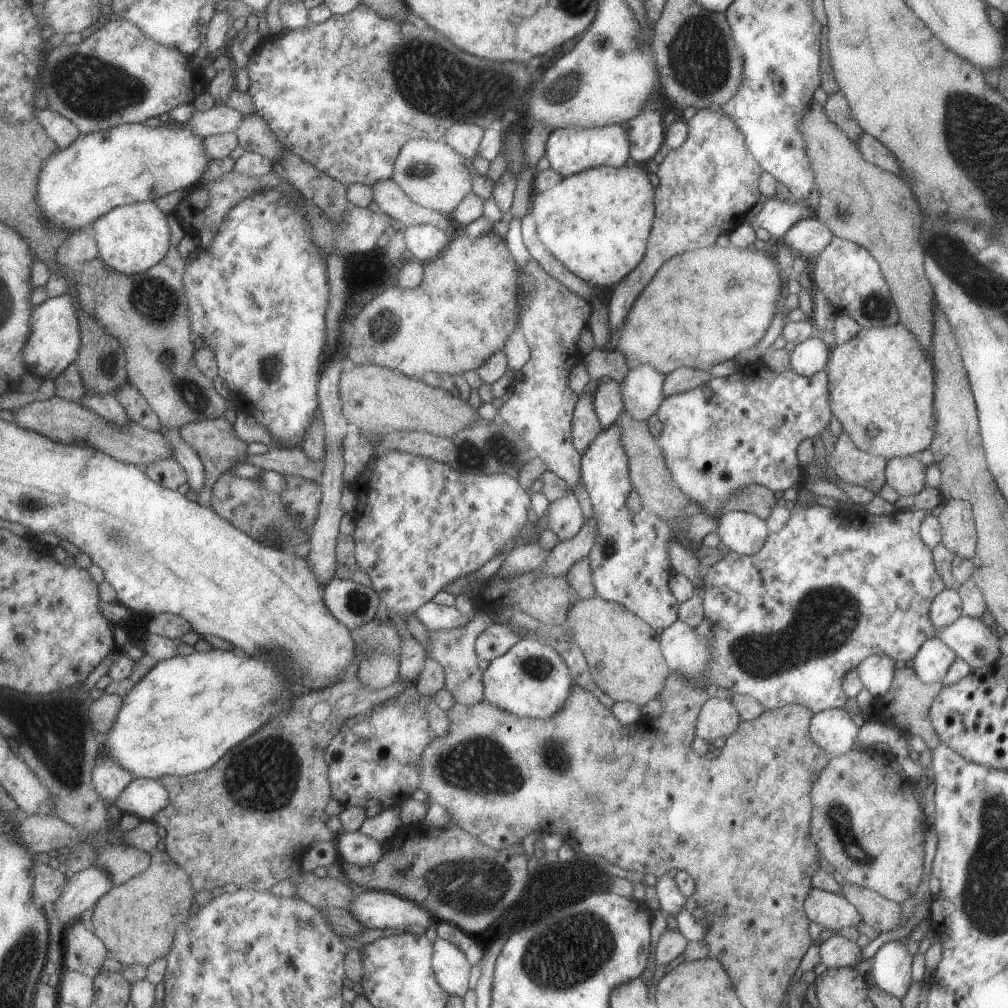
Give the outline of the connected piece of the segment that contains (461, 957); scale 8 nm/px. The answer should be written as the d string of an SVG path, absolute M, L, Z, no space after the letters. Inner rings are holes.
M437 938L433 948L433 970L439 980L439 986L449 996L463 998L469 992L473 965L467 960L465 952L461 952L453 942Z

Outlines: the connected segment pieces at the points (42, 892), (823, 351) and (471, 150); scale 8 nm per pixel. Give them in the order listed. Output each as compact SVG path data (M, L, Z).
M36 863L33 868L35 874L35 904L37 906L45 904L45 902L55 902L57 898L61 898L61 892L67 886L67 876L55 868L51 868L47 864Z
M818 337L807 338L793 348L789 368L797 375L812 376L826 369L830 350Z
M453 124L445 132L444 142L449 143L458 154L469 161L475 160L481 152L481 142L485 137L486 130L471 124Z

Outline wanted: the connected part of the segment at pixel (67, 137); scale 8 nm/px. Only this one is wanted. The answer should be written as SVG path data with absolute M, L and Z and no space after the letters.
M37 110L37 120L43 124L47 134L57 142L61 150L69 148L81 136L81 130L77 128L77 124L63 118L57 111Z

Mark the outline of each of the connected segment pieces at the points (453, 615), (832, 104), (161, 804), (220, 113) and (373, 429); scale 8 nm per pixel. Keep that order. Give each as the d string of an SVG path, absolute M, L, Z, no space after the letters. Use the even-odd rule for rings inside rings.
M434 601L423 604L416 614L430 630L459 629L471 620L471 616L465 616L456 607L439 606Z
M840 91L827 96L825 105L822 107L827 120L835 124L840 132L843 132L853 144L857 144L857 138L861 134L859 124L853 119L848 103Z
M136 778L113 804L121 814L137 814L142 821L153 821L169 802L171 794L159 779Z
M219 105L205 112L196 110L185 125L189 126L191 130L199 132L203 138L208 138L222 133L236 132L237 128L241 126L243 118L245 118L245 114L241 114L239 110Z
M356 365L343 372L340 394L345 418L361 431L373 435L413 430L457 434L479 419L479 412L469 406L467 400L453 396L449 390L433 388L424 380L409 378L399 370L380 365Z

